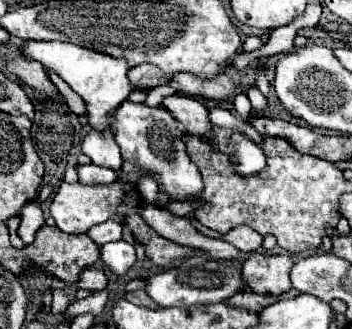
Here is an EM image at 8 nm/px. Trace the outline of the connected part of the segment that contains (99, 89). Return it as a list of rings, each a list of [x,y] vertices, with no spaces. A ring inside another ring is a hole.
[[[22,42],[24,56],[30,60],[38,60],[44,64],[44,68],[52,68],[84,102],[86,102],[86,114],[88,122],[94,130],[106,130],[108,112],[118,108],[134,90],[128,80],[128,62],[124,58],[114,58],[104,52],[96,52],[90,48],[82,48],[76,44],[66,42]]]

